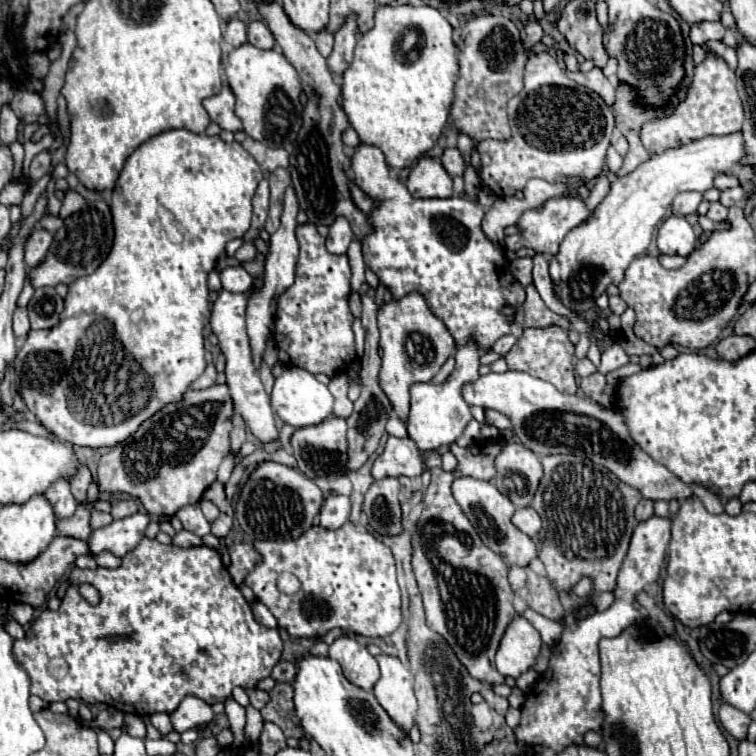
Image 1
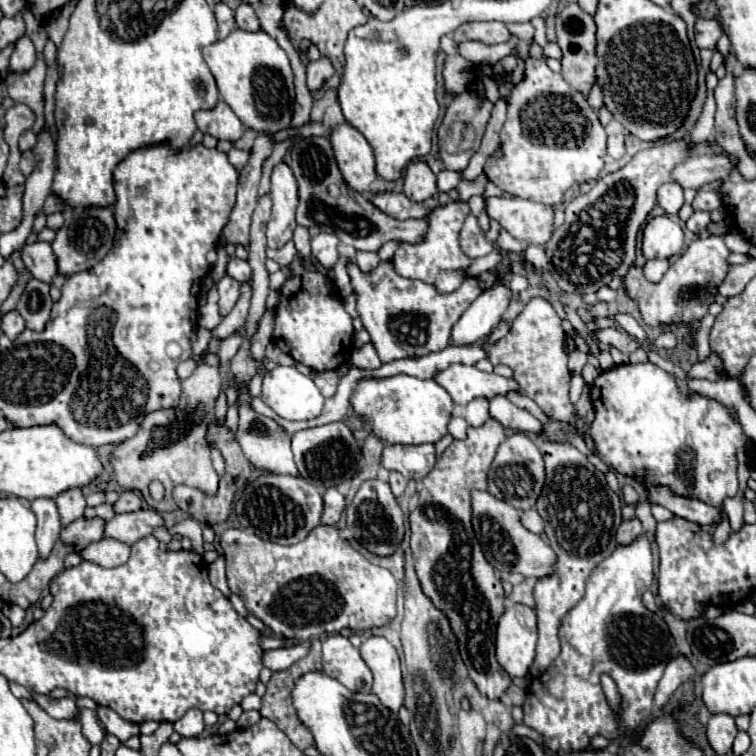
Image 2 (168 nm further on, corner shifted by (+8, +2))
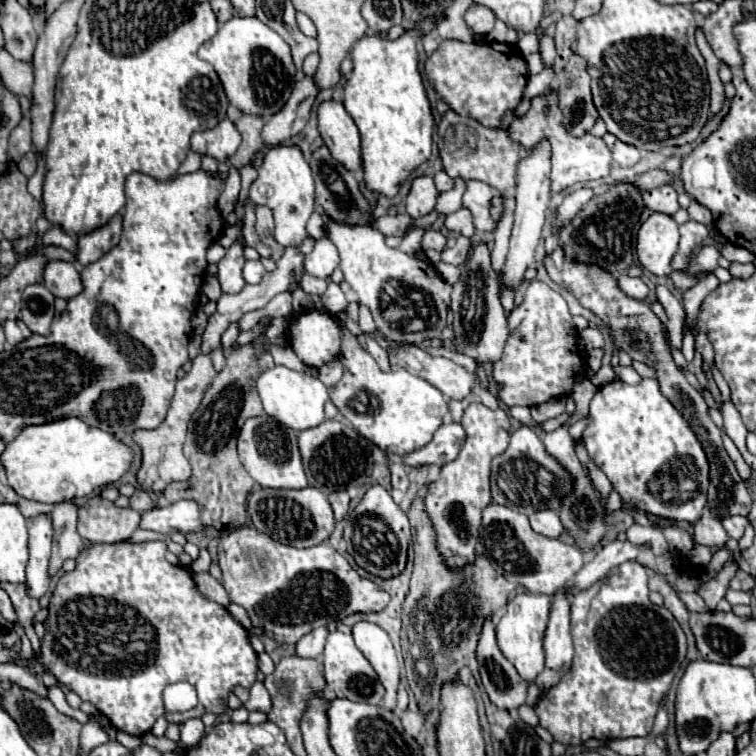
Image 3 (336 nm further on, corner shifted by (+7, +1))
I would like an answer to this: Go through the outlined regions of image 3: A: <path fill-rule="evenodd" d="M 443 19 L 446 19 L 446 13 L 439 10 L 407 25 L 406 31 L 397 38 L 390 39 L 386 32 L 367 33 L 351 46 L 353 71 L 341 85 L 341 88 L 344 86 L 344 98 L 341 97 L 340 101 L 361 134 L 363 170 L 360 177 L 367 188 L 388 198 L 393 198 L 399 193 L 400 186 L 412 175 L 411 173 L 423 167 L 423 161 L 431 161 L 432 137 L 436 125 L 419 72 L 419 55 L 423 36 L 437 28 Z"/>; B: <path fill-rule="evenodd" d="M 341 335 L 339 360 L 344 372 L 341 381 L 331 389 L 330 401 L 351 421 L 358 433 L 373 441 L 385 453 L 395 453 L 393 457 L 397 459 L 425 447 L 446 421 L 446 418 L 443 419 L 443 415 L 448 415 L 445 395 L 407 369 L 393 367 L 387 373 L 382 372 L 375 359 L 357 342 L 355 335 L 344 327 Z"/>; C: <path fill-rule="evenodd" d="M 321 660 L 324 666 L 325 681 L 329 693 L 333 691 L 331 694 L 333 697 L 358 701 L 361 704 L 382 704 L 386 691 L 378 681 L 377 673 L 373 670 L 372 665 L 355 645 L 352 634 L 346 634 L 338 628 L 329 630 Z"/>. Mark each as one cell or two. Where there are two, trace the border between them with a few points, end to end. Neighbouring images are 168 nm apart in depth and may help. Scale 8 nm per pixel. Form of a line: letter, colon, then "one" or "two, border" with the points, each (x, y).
A: one
B: one
C: one

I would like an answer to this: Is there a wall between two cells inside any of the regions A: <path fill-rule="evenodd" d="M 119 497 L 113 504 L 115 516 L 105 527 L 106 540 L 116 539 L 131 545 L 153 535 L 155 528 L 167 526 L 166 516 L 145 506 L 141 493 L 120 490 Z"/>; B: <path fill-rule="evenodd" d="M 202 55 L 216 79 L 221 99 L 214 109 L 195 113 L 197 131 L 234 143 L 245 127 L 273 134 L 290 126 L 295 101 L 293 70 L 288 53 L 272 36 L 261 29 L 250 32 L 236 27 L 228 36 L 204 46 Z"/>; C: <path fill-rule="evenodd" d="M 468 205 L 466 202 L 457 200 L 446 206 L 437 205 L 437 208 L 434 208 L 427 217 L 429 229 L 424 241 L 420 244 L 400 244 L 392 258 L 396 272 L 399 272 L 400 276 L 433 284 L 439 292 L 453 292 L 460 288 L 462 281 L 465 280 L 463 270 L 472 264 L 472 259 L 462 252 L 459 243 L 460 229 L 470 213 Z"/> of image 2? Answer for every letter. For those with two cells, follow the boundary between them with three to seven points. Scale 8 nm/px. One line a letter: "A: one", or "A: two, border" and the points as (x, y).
A: two, border (144, 506), (135, 511), (115, 514)
B: two, border (220, 99), (233, 112), (245, 126)
C: one

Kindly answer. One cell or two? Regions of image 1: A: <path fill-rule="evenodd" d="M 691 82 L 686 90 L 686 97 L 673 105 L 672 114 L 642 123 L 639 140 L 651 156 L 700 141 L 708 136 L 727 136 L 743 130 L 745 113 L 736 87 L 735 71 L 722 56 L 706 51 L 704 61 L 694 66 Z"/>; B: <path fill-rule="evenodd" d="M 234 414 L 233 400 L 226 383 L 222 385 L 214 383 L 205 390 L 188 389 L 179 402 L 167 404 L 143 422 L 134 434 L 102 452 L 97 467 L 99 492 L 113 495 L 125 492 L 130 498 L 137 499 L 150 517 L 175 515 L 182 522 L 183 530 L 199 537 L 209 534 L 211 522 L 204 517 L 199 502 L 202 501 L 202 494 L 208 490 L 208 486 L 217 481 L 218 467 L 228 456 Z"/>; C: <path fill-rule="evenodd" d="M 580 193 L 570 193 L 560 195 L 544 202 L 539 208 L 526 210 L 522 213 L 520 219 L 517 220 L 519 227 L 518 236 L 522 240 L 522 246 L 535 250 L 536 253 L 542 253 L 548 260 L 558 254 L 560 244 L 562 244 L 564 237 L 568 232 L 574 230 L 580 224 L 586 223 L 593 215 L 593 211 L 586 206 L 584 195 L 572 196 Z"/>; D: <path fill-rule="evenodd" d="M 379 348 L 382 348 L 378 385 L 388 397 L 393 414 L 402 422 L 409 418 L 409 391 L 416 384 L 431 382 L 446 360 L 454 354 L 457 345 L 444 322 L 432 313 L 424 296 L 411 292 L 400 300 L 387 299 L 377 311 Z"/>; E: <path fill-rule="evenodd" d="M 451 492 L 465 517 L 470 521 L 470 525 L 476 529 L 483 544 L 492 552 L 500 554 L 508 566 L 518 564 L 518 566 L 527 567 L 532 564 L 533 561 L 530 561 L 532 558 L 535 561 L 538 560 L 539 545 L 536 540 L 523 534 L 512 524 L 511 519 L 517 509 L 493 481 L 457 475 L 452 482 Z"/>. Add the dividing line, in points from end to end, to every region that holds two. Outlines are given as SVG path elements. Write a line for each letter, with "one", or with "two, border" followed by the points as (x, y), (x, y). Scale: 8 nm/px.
A: one
B: two, border (198, 504), (186, 505), (174, 514)
C: one
D: one
E: one

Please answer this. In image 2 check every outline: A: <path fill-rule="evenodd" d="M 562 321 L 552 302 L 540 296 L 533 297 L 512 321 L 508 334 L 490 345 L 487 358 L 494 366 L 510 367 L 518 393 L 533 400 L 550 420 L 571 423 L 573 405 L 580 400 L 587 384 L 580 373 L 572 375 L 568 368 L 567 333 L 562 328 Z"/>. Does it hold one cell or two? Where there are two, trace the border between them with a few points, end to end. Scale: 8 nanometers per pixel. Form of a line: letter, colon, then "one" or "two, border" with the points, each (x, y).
A: two, border (572, 375), (569, 378), (567, 396), (573, 404)

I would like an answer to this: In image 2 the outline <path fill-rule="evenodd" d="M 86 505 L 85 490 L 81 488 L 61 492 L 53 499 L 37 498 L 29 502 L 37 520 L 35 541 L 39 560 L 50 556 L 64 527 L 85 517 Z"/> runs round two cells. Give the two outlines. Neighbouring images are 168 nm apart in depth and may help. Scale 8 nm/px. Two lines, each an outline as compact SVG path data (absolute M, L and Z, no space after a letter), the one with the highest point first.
M72 488L53 498L60 516L62 529L79 518L85 517L87 508L85 490Z
M37 498L31 500L29 506L37 520L35 541L38 548L39 560L47 559L58 542L61 527L60 516L54 499Z

